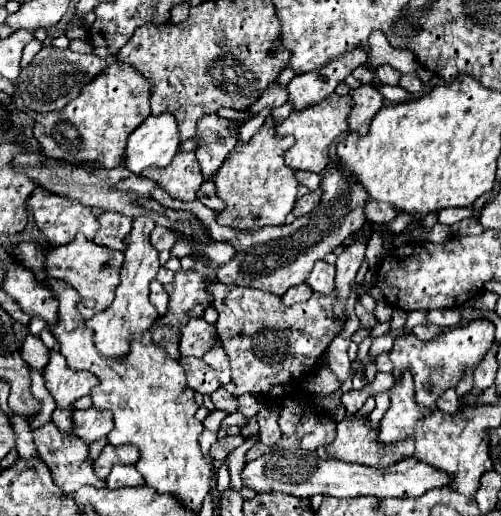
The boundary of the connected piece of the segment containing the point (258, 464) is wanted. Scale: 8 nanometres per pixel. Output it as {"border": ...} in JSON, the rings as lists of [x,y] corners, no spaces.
{"border":[[[272,450],[268,454],[262,454],[262,458],[246,462],[240,476],[244,486],[256,492],[282,492],[298,498],[312,498],[314,494],[328,494],[340,498],[342,496],[416,498],[430,488],[442,488],[450,482],[448,474],[414,458],[404,458],[386,470],[376,470],[370,466],[348,464],[334,458],[320,458],[316,452],[304,452],[304,450],[280,450],[280,452]]]}

